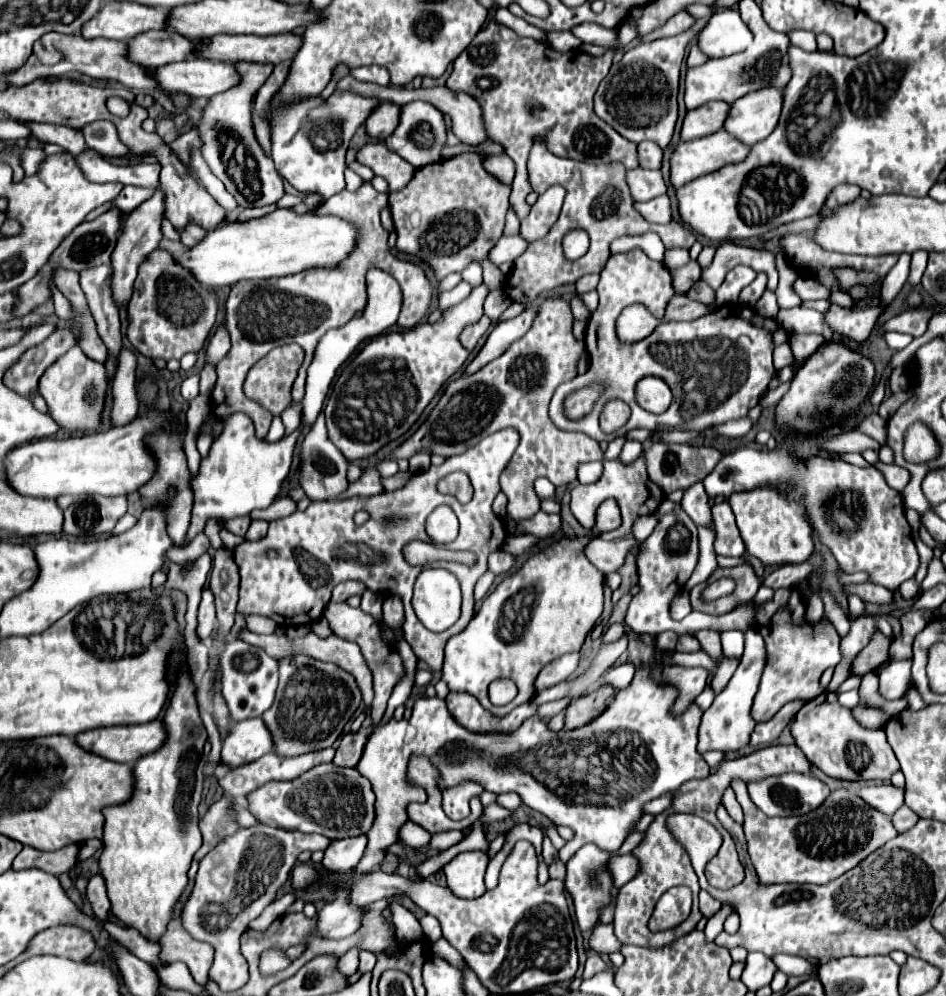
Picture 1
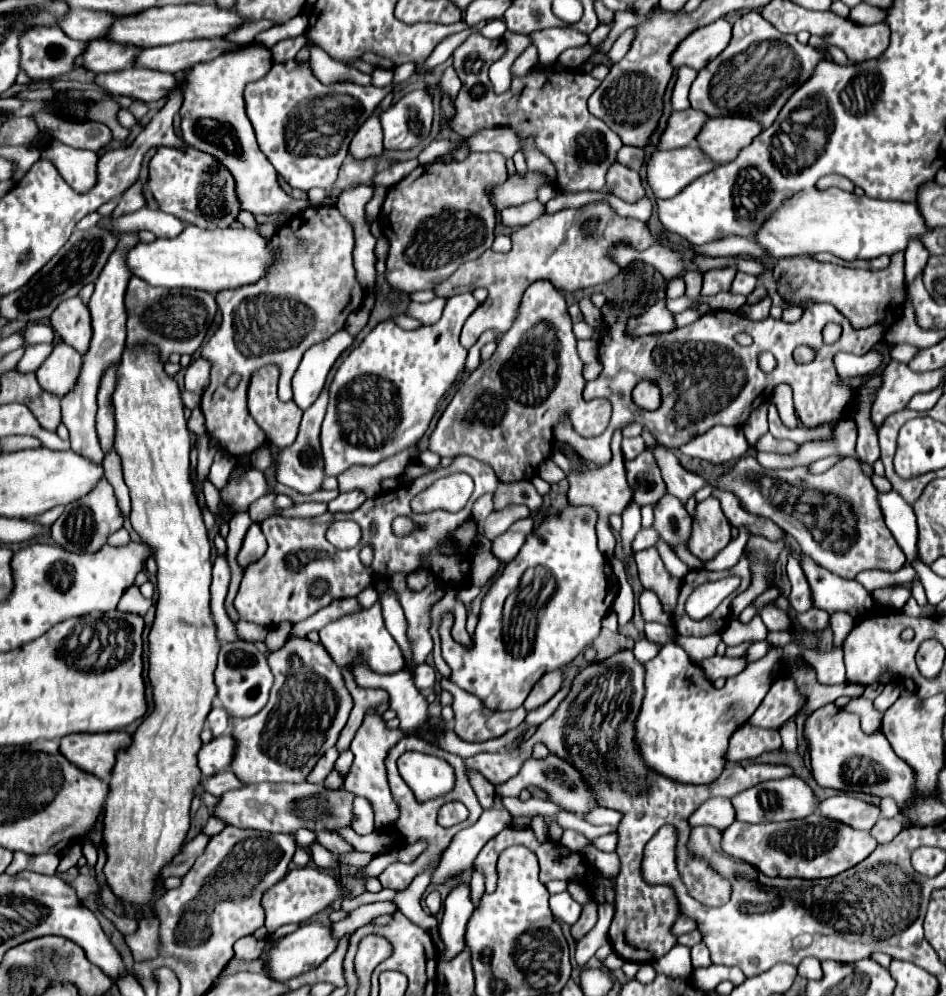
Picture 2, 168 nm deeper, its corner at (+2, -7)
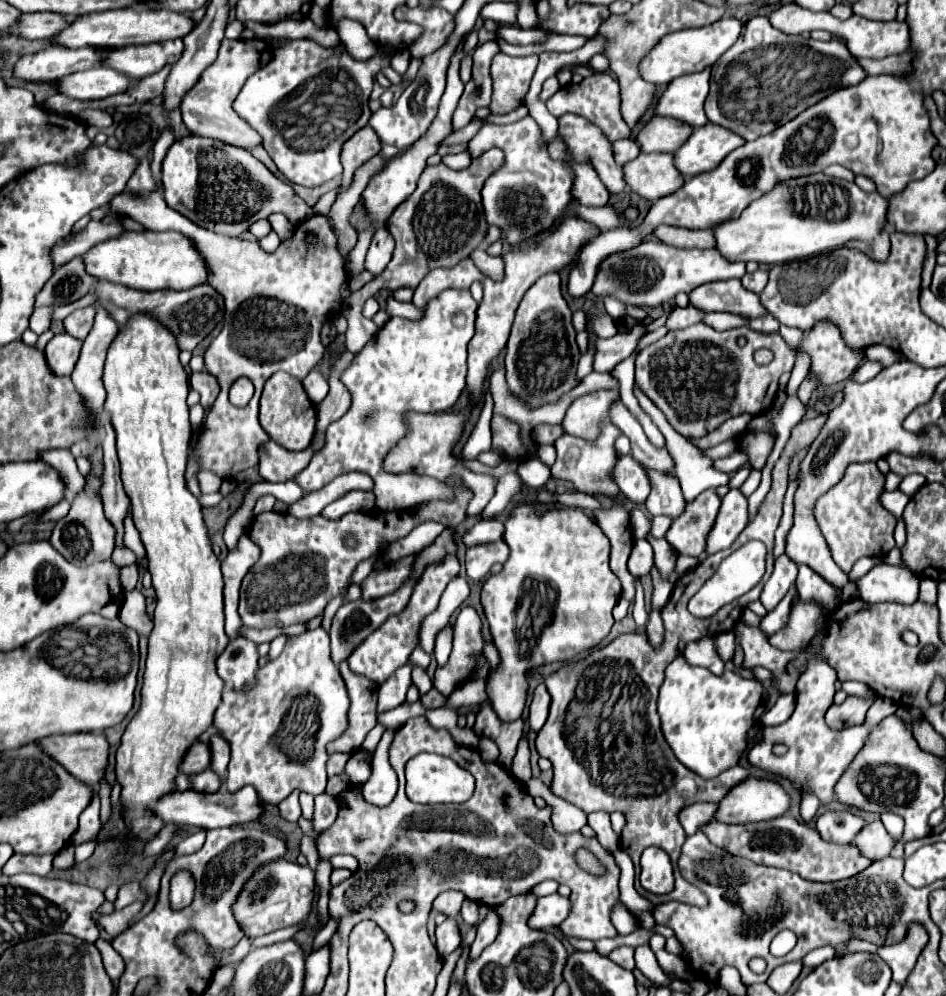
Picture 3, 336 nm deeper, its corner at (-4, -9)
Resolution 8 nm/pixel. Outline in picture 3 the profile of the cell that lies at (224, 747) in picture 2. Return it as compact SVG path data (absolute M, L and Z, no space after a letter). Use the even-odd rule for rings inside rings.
M199 742L199 744L193 744L189 748L189 754L183 758L181 762L181 772L185 774L197 774L197 772L203 772L209 768L209 744L207 742Z

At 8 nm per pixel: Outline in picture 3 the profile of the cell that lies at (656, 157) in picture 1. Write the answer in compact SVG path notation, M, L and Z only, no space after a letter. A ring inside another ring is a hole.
M627 138L627 140L617 140L613 144L613 154L615 154L615 162L617 164L627 164L629 160L635 160L641 154L641 148L637 148L637 142Z

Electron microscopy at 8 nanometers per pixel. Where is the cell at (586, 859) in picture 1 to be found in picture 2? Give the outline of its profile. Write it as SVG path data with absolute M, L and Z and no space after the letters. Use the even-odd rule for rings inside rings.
M561 892L561 894L555 894L549 898L549 906L551 906L551 912L555 916L555 920L561 920L561 922L567 922L567 924L575 924L575 920L579 920L579 910L581 910L581 904L577 904L569 892Z

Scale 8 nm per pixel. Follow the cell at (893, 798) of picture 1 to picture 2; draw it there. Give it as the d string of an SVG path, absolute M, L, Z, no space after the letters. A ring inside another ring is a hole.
M839 794L823 800L819 804L819 814L823 818L847 824L853 830L871 830L871 826L879 820L879 806Z

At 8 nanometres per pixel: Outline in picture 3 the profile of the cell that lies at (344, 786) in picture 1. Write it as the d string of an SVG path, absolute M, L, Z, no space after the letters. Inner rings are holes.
M245 786L239 792L231 794L227 790L219 790L213 794L203 794L197 790L187 790L187 792L173 792L161 798L155 806L157 816L165 824L191 824L199 826L203 830L213 830L213 828L231 828L235 824L247 824L247 822L257 822L263 816L263 804L255 788Z

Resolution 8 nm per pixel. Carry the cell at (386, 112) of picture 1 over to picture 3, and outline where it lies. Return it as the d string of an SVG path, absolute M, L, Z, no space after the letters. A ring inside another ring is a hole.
M365 126L361 128L353 138L349 138L343 146L341 152L341 162L343 162L343 184L347 186L351 182L353 172L363 166L367 160L377 156L381 152L381 140L377 140L377 132L373 128Z

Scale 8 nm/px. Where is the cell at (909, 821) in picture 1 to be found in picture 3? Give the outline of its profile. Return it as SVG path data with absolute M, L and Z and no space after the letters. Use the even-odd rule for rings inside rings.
M875 820L871 824L867 824L857 838L853 840L853 844L859 846L861 854L865 854L869 860L883 860L887 856L891 856L891 850L895 848L895 844L901 838L891 836L881 820Z

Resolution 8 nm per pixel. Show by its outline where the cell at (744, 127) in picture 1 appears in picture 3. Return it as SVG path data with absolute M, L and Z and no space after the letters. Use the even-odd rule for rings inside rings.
M707 122L701 128L695 128L691 138L677 150L675 166L685 176L695 176L701 172L709 172L721 164L721 160L733 152L735 148L743 146L745 138L721 128L717 124Z

